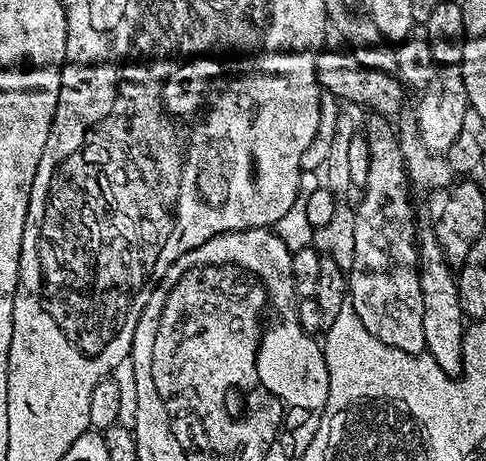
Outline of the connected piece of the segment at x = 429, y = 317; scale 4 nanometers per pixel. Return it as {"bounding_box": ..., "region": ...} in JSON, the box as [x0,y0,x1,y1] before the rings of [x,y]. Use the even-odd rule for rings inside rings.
{"bounding_box":[417,229,465,379],"region":[[[420,229],[417,234],[419,248],[419,275],[421,276],[421,300],[425,303],[425,344],[426,354],[437,360],[441,372],[450,378],[458,379],[463,373],[463,335],[465,319],[456,271],[445,260],[445,252],[435,239],[434,229]]]}

